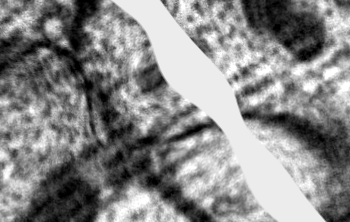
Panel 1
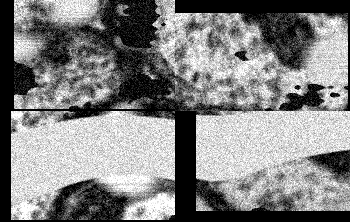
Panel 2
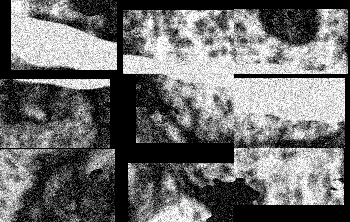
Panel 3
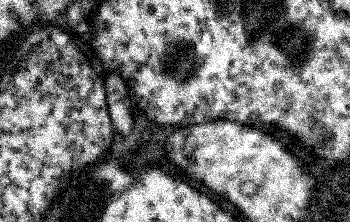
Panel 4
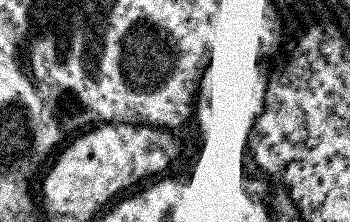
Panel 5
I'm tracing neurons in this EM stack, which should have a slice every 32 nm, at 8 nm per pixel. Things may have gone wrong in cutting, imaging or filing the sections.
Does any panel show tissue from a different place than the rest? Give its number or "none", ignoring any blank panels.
none

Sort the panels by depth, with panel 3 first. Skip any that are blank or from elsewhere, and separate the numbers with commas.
3, 2, 1, 4, 5

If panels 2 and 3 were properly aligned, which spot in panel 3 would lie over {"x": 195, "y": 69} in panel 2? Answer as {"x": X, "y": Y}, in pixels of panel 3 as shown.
{"x": 215, "y": 93}

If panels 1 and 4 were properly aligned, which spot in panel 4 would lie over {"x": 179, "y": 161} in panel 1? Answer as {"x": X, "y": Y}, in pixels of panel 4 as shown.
{"x": 199, "y": 147}

